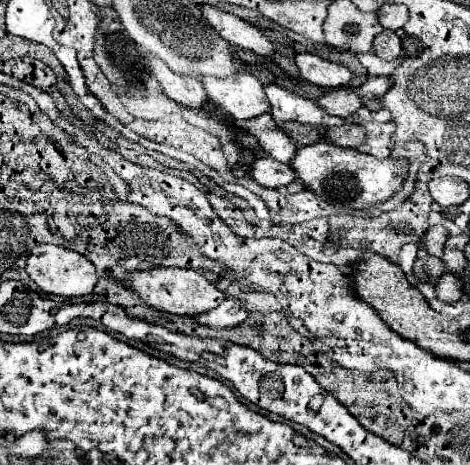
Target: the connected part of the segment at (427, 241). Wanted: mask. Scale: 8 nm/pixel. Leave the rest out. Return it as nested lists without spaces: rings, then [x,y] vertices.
[[[431,227],[421,239],[421,249],[425,249],[435,257],[441,257],[445,241],[447,241],[447,231],[443,227]]]

